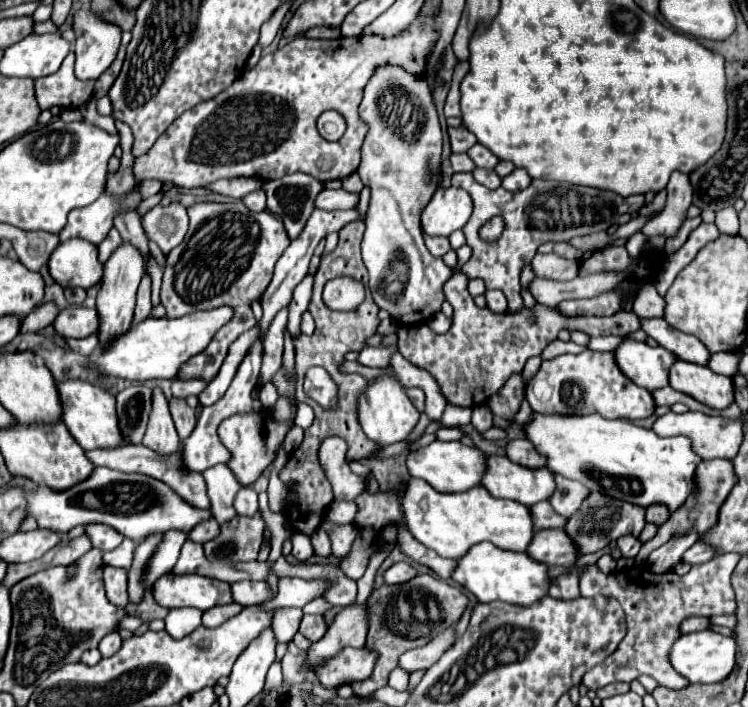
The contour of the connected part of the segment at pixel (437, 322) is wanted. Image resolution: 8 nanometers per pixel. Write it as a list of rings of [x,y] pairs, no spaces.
[[[437,312],[435,316],[431,316],[427,320],[427,326],[433,330],[433,332],[447,332],[449,326],[451,326],[451,320],[443,316],[443,312]]]

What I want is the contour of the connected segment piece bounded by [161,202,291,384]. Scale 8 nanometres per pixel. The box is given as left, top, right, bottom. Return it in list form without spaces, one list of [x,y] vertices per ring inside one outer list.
[[[243,202],[193,204],[189,208],[189,218],[191,224],[185,240],[167,254],[161,304],[167,310],[167,318],[179,318],[219,306],[229,306],[233,310],[233,318],[215,334],[211,344],[203,352],[191,356],[177,372],[179,380],[199,378],[209,384],[219,372],[229,344],[257,324],[251,302],[259,300],[267,290],[275,262],[291,240],[287,238],[283,222],[279,222],[271,212],[251,212]]]

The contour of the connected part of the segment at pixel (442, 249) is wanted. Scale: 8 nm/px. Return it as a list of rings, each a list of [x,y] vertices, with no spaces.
[[[425,234],[425,244],[433,256],[443,256],[445,252],[451,250],[451,244],[447,238],[431,238]]]

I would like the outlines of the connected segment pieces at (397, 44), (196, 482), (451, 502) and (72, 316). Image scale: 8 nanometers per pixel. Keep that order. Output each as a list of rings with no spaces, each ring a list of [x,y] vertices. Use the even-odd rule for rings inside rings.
[[[415,18],[415,22],[395,38],[357,36],[339,40],[311,40],[299,36],[287,46],[279,48],[275,54],[263,56],[253,70],[243,72],[241,78],[237,78],[227,90],[217,94],[217,98],[201,102],[199,106],[179,116],[173,126],[157,138],[157,142],[147,154],[135,158],[131,168],[133,176],[137,180],[155,178],[181,188],[207,186],[219,178],[237,176],[275,180],[295,172],[311,174],[319,182],[343,180],[357,170],[363,134],[367,134],[367,126],[363,126],[357,114],[357,106],[361,102],[361,92],[367,84],[367,78],[381,64],[403,64],[403,68],[411,70],[413,74],[423,74],[425,56],[435,44],[435,40],[437,32],[433,30],[433,18],[429,18],[425,24]],[[325,110],[337,110],[347,122],[347,130],[337,142],[329,142],[317,132],[317,118]]]
[[[133,444],[133,446],[121,446],[119,450],[93,450],[93,452],[87,452],[89,460],[95,464],[95,466],[107,466],[107,468],[113,468],[113,470],[119,470],[119,472],[139,472],[139,474],[147,474],[151,478],[157,478],[157,480],[163,480],[167,482],[177,494],[181,494],[183,498],[187,498],[187,502],[191,502],[193,506],[199,506],[199,508],[209,508],[209,498],[207,498],[207,486],[205,486],[205,480],[199,472],[193,472],[193,470],[187,470],[183,466],[183,452],[181,448],[175,452],[175,454],[159,454],[143,444]]]
[[[411,478],[403,498],[403,510],[409,532],[423,546],[435,550],[443,558],[463,558],[471,546],[479,542],[491,542],[503,550],[527,552],[535,532],[531,510],[527,506],[515,500],[493,498],[483,486],[475,486],[459,494],[443,494],[429,482]]]
[[[69,306],[57,314],[53,326],[65,338],[87,338],[99,332],[99,314],[95,308]]]

